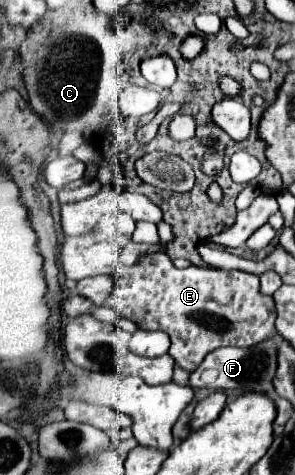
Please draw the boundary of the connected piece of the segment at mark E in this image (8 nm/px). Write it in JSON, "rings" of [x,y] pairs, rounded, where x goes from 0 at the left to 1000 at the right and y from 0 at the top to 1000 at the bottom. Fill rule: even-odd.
{"rings":[[[559,533],[478,537],[464,558],[403,562],[390,571],[390,604],[363,625],[363,646],[390,651],[403,667],[451,676],[485,697],[559,697],[580,714],[573,747],[634,781],[661,781],[688,752],[742,731],[851,731],[892,714],[939,705],[932,693],[932,634],[912,621],[878,617],[878,583],[824,571],[749,571],[749,566],[681,566],[634,562],[600,566]]]}

